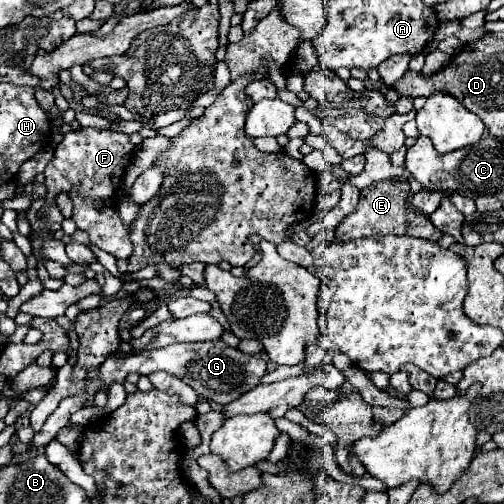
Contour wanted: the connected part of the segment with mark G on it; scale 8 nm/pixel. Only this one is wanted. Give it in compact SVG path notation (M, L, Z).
M211 340L211 342L195 342L195 344L185 344L185 342L169 344L165 348L141 350L127 358L109 356L99 366L99 370L101 370L101 380L105 384L123 382L129 372L137 372L141 376L155 374L155 372L167 372L167 374L181 378L185 384L189 384L195 392L205 396L209 402L229 404L259 384L261 376L265 374L265 360L245 354L237 348L231 348L223 340Z

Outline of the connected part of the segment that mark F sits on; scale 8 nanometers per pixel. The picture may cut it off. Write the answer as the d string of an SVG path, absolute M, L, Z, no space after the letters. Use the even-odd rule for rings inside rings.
M79 128L65 134L61 144L55 148L53 160L45 168L45 186L49 190L63 190L63 184L87 184L87 192L67 192L73 202L71 220L79 230L91 236L91 242L101 250L117 256L129 258L133 244L129 240L129 226L123 224L119 210L115 208L115 192L121 186L121 178L131 164L135 154L135 144L129 136L115 130L99 128Z

